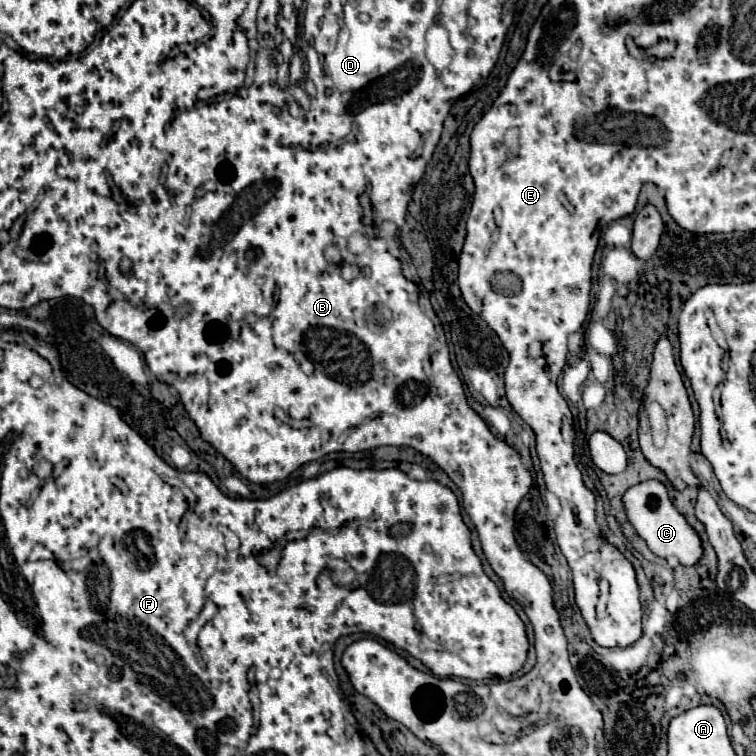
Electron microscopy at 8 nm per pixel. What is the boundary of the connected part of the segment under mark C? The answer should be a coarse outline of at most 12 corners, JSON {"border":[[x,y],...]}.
{"border":[[660,481],[622,495],[636,533],[658,557],[702,557],[696,531]]}

